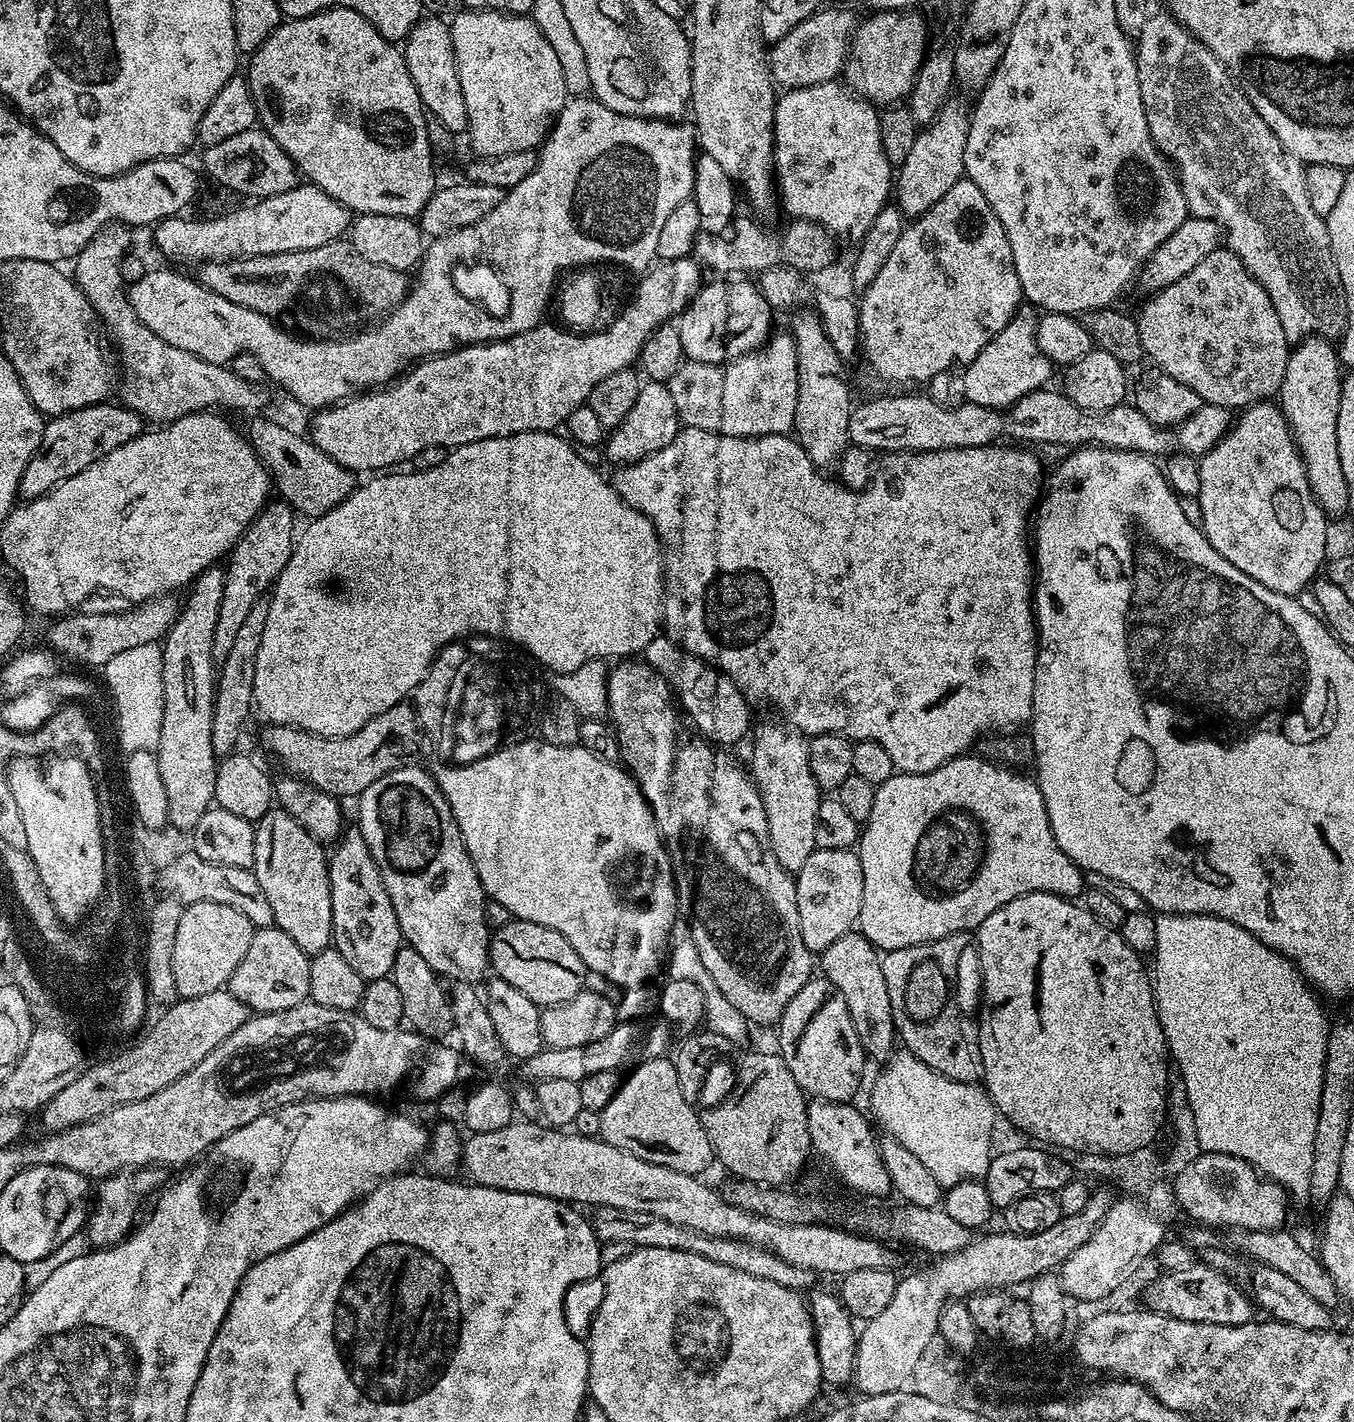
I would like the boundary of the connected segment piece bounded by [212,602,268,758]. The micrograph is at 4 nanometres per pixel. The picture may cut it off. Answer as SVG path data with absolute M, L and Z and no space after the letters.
M267 603L255 604L250 610L250 614L246 614L246 622L242 622L242 627L238 629L230 654L226 654L226 658L219 661L216 678L216 697L212 707L212 745L217 757L223 758L237 751L236 743L240 740L240 731L243 730L244 723L248 720L248 715L254 712L254 665L258 663L258 649L262 646L262 630L266 630L267 617Z

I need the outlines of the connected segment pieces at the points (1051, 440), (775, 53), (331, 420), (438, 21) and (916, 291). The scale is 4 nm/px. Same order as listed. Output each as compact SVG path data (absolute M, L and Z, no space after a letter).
M1041 390L1039 392L1031 392L1022 397L1021 400L1016 400L1010 408L987 408L986 406L978 406L977 404L970 404L967 402L959 402L953 408L947 408L944 404L939 404L936 400L931 400L928 396L876 396L873 400L864 400L855 405L850 414L850 430L848 431L848 439L853 445L871 450L873 453L878 454L891 454L893 452L933 452L934 450L942 450L943 448L981 448L987 444L995 444L1003 441L1003 436L1013 436L1013 441L1023 442L1028 446L1036 446L1032 444L1061 444L1064 450L1075 450L1081 446L1099 446L1101 448L1113 448L1114 450L1122 450L1123 452L1140 452L1144 456L1153 458L1167 458L1176 455L1178 452L1185 452L1188 456L1201 457L1204 456L1215 446L1218 441L1222 440L1228 429L1234 423L1233 409L1223 408L1222 406L1214 406L1213 404L1201 403L1198 410L1194 410L1194 414L1190 414L1190 418L1186 418L1181 424L1175 425L1171 428L1164 428L1161 424L1150 422L1150 418L1146 418L1146 414L1142 414L1142 410L1136 408L1135 403L1125 402L1118 406L1110 406L1106 410L1086 410L1079 408L1069 396L1065 396L1063 391L1056 390L1056 392L1048 392L1049 390Z
M825 6L794 26L784 38L778 38L767 49L768 69L773 85L781 89L818 86L841 75L848 59L852 33L856 31L858 16L848 8Z
M692 258L660 262L651 270L645 271L639 277L639 280L644 283L644 288L640 288L640 296L636 296L636 304L632 304L632 308L628 308L628 312L624 312L624 320L620 320L620 324L616 324L616 328L612 328L612 332L608 332L608 336L592 336L592 340L572 340L572 336L560 336L560 332L552 332L552 328L547 322L541 322L535 328L526 330L517 336L507 336L505 340L493 340L483 344L466 344L463 348L454 349L453 352L444 352L441 356L427 357L413 363L407 372L393 380L391 384L385 384L375 390L349 396L347 400L341 400L339 404L333 404L330 408L319 409L313 415L316 417L312 420L310 439L322 451L330 454L330 458L334 458L334 462L346 466L351 472L376 474L381 470L392 470L397 466L403 465L400 464L403 460L404 463L411 461L412 457L418 454L418 450L426 450L426 446L442 446L451 450L463 444L478 442L495 436L513 436L523 432L551 432L559 429L559 424L561 427L567 421L570 410L574 410L579 404L585 403L590 390L594 390L594 386L598 386L598 382L602 382L602 378L607 378L610 374L618 374L618 370L623 368L632 368L639 361L640 351L646 342L646 338L650 338L650 334L654 334L654 330L658 326L662 326L669 323L673 318L679 317L680 313L688 307L689 302L695 298L702 287L700 272L702 273L701 265L697 264L695 259Z
M425 15L410 30L408 39L403 41L402 51L410 78L414 78L414 86L424 103L425 113L438 118L438 122L454 134L467 133L466 98L462 98L462 82L456 69L451 27L439 16Z
M967 178L954 182L954 186L950 186L950 190L946 190L946 194L942 194L942 198L938 198L938 202L934 202L934 206L926 210L926 214L915 217L905 227L904 233L894 245L890 258L886 258L882 270L878 270L878 278L874 278L874 282L870 282L870 286L863 289L861 296L864 297L858 300L858 307L862 356L868 359L869 366L882 379L889 380L892 384L920 384L923 380L932 380L935 376L942 375L951 364L960 364L959 366L969 364L982 350L982 346L986 346L986 342L990 342L990 338L994 338L994 334L998 334L1002 326L1012 321L1022 304L1018 270L1014 270L1014 254L1010 254L1010 242L1006 242L1006 230L1002 230L1002 222L998 222L990 202L986 202L986 194L982 194L982 190L978 190L978 186L974 186L974 182Z

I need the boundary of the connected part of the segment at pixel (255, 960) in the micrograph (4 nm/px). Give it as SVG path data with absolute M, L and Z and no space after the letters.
M278 927L258 928L253 931L250 950L246 958L238 962L238 970L228 979L227 991L238 998L253 1013L263 1014L286 1010L298 1006L309 999L310 990L310 957Z

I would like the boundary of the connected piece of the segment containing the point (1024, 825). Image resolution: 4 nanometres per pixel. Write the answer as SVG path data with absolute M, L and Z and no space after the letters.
M965 754L955 756L950 762L946 762L942 766L938 766L938 770L930 770L926 774L894 774L886 782L876 785L876 793L874 794L874 810L870 810L870 818L863 825L858 841L858 855L862 862L862 910L860 911L860 919L858 921L858 931L863 934L876 947L877 950L884 952L893 952L899 948L909 948L915 944L929 944L931 940L943 940L947 936L953 936L956 932L971 933L973 930L979 929L982 922L986 922L986 918L990 918L990 914L994 914L994 910L998 910L1002 906L1006 906L1006 902L1014 902L1014 898L1018 898L1022 894L1030 894L1031 892L1053 892L1056 896L1065 898L1076 898L1081 895L1082 883L1080 884L1080 876L1082 870L1075 864L1066 854L1062 854L1062 850L1058 846L1058 842L1054 842L1054 834L1050 830L1050 818L1046 814L1046 802L1042 798L1042 790L1037 786L1035 779L1031 775L1025 774L1020 770L1010 768L1002 768L998 764L991 764L988 760L982 760L975 754Z

